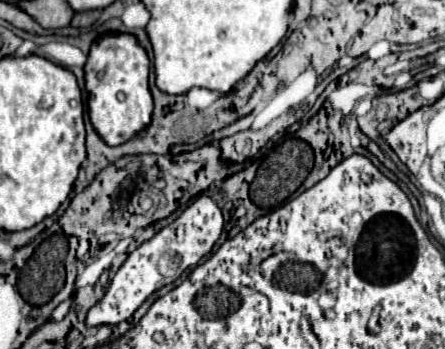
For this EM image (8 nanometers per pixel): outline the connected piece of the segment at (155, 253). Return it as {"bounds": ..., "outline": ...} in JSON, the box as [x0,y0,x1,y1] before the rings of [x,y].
{"bounds":[87,196,223,326],"outline":[[[209,196],[195,198],[195,202],[191,206],[187,206],[173,224],[169,224],[167,228],[157,232],[151,240],[143,242],[137,250],[133,250],[129,254],[125,264],[117,270],[115,278],[111,280],[103,300],[89,310],[87,320],[93,326],[97,326],[97,324],[119,324],[119,322],[131,318],[131,314],[155,290],[159,290],[165,284],[171,284],[189,266],[195,266],[203,256],[207,256],[211,252],[211,248],[215,246],[215,242],[219,240],[221,230],[223,230],[223,216],[221,216],[221,210],[215,204],[215,200]]]}

